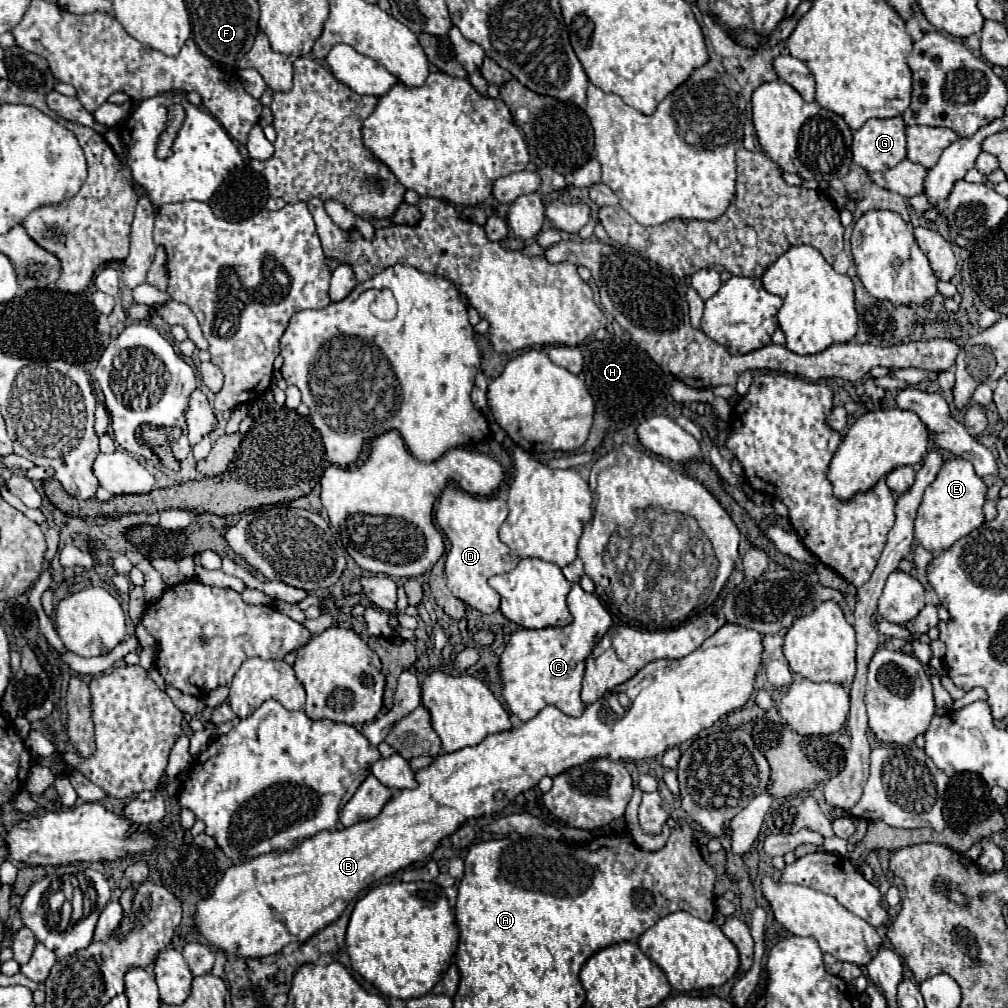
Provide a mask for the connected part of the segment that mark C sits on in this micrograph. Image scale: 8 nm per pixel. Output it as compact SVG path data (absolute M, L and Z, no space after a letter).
M573 565L563 569L563 575L573 583L567 597L573 621L569 627L548 627L545 629L519 629L511 635L505 651L501 655L501 677L503 677L503 697L511 713L521 721L533 719L543 707L555 705L565 715L579 717L585 709L581 701L581 679L585 673L585 659L593 651L595 641L611 627L611 613L595 597L579 587L579 575Z

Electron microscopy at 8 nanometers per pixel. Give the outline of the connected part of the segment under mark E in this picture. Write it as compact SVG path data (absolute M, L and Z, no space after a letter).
M949 459L939 471L937 479L925 489L921 507L915 519L915 539L927 551L943 551L949 549L957 539L965 537L973 529L985 523L983 505L987 497L987 485L981 477L975 475L973 465L967 459Z

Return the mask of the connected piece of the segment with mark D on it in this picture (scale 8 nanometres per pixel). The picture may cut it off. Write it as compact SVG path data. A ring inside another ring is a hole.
M449 483L443 495L439 497L437 511L435 511L437 525L445 533L449 541L447 561L445 561L445 575L449 591L461 599L465 605L481 613L493 613L499 609L499 593L489 587L489 577L509 573L517 567L519 555L513 553L505 543L499 541L497 531L501 523L507 519L507 503L497 497L473 497Z

